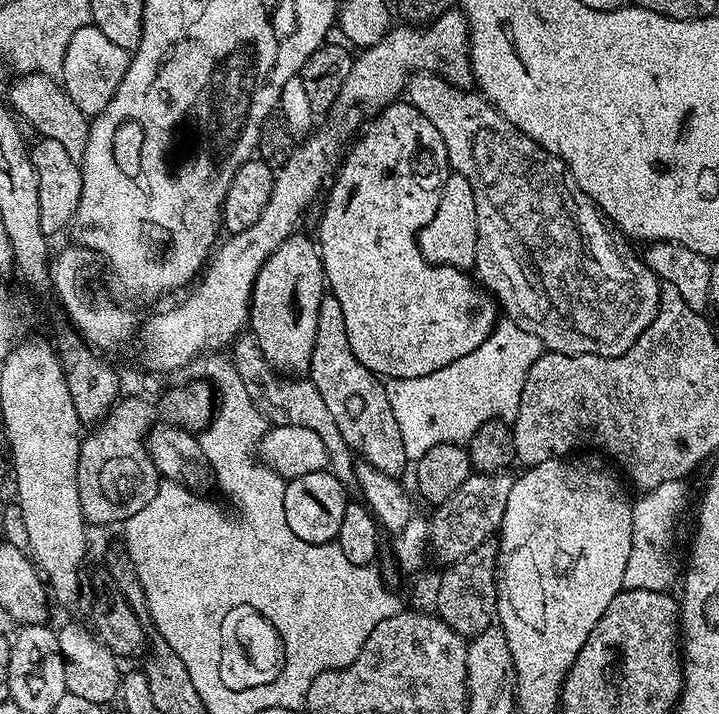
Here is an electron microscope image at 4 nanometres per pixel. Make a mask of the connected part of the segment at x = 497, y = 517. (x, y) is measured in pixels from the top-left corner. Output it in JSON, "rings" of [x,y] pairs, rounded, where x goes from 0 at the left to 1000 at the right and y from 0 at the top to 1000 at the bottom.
{"rings":[[[707,661],[658,664],[643,681],[598,723],[598,768],[616,787],[627,787],[648,776],[672,769],[680,761],[679,749],[694,746],[695,731],[704,714],[704,697],[709,697],[713,668]]]}

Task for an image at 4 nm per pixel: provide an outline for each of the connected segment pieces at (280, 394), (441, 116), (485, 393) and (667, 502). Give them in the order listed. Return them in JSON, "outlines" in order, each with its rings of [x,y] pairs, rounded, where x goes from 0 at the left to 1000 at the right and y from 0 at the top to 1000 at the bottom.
{"outlines":[[[[339,468],[321,483],[320,503],[327,510],[335,535],[342,541],[342,552],[363,573],[370,574],[370,583],[382,597],[420,597],[426,602],[437,602],[442,613],[448,613],[448,625],[453,625],[456,655],[462,665],[470,669],[480,681],[495,676],[495,651],[492,634],[476,613],[476,602],[470,602],[470,591],[465,591],[465,580],[448,563],[448,552],[437,541],[433,529],[412,529],[408,538],[399,538],[387,525],[385,517],[367,500],[367,493],[355,471]]],[[[606,104],[574,105],[565,123],[566,144],[577,148],[604,175],[604,182],[615,188],[627,239],[641,241],[644,246],[659,244],[648,199],[668,202],[668,185],[690,185],[690,179],[695,179],[695,185],[707,185],[713,179],[712,172],[686,146],[679,144],[672,133],[661,127],[644,129],[640,123],[629,123],[626,113],[611,112],[609,108]]],[[[718,451],[705,452],[691,452],[688,462],[680,468],[676,479],[670,479],[670,485],[665,485],[665,490],[654,490],[654,496],[588,528],[587,535],[577,539],[580,552],[601,560],[606,570],[597,577],[567,577],[569,534],[541,531],[534,538],[537,557],[542,557],[542,574],[548,574],[548,585],[554,585],[554,602],[559,602],[559,625],[565,625],[569,646],[579,646],[605,622],[650,619],[683,588],[716,588],[737,515],[751,494],[758,492],[758,485],[736,459]]],[[[951,672],[921,675],[921,681],[890,692],[878,702],[879,752],[876,754],[876,782],[871,782],[868,824],[876,826],[925,828],[929,818],[929,761],[935,756],[935,738],[951,711],[957,697],[951,686]]]]}

